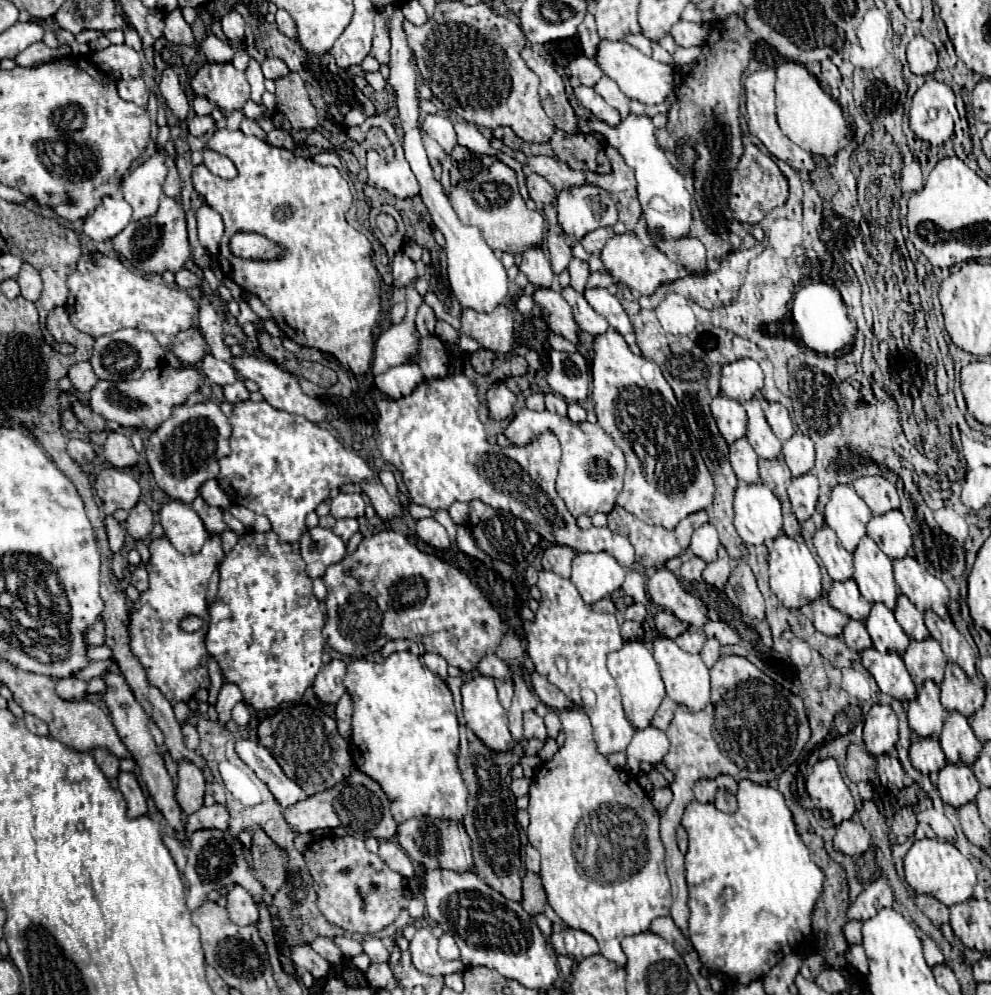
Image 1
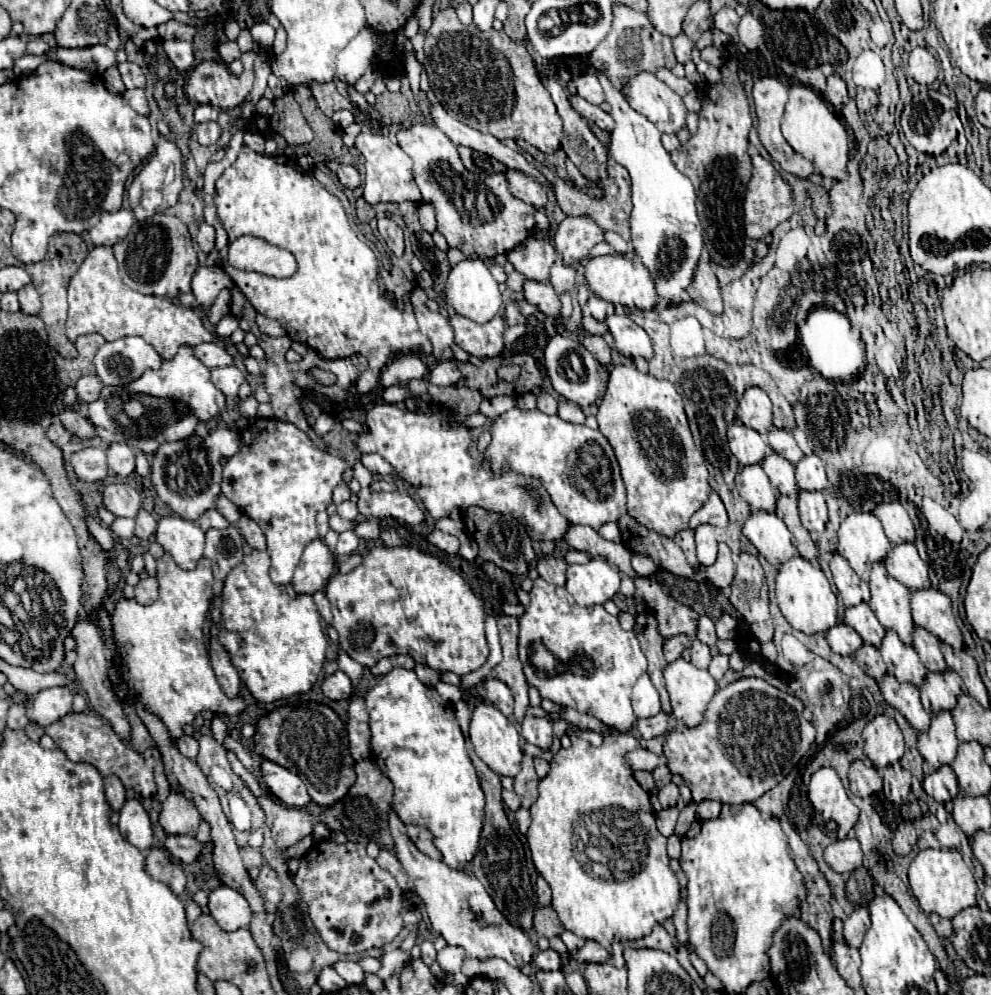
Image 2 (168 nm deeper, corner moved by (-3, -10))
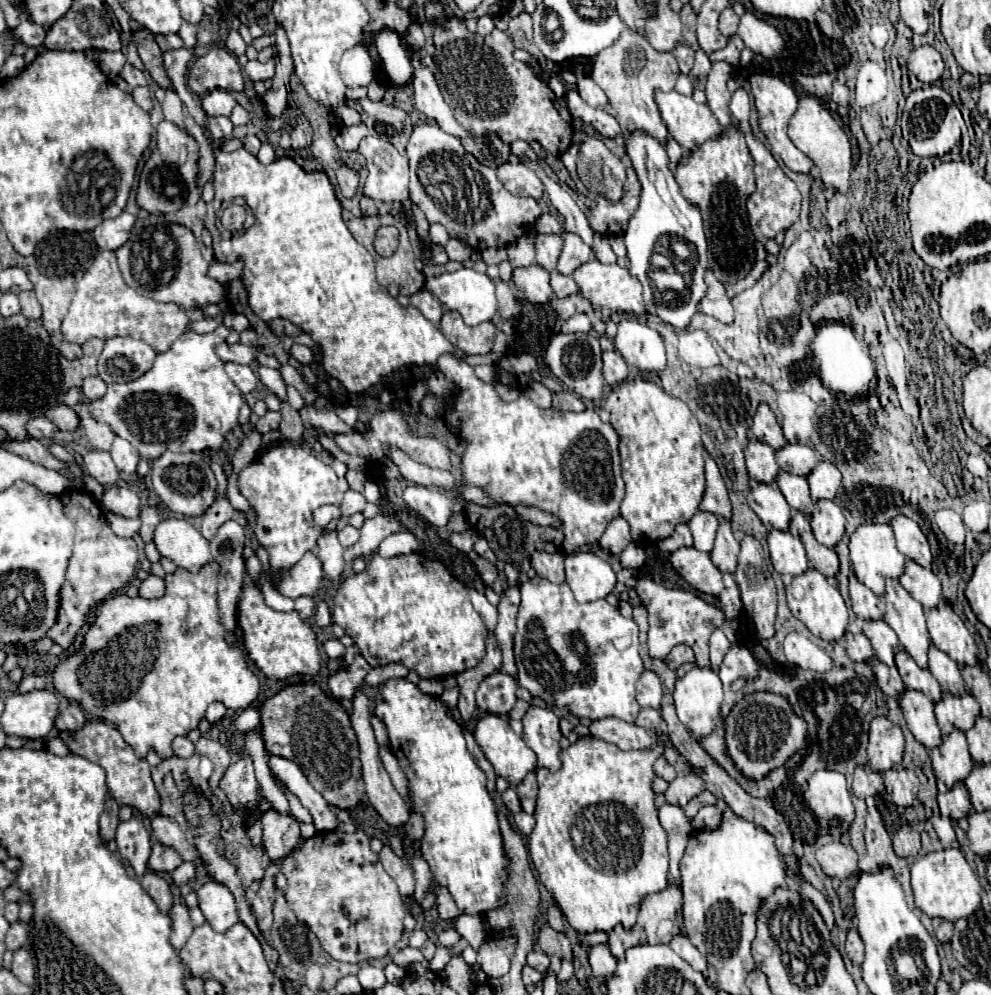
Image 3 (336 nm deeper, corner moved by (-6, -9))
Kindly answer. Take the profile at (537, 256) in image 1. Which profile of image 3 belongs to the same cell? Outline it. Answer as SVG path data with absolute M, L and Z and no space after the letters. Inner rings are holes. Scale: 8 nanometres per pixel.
M536 235L534 249L536 249L536 263L546 271L554 271L560 251L562 251L562 235Z

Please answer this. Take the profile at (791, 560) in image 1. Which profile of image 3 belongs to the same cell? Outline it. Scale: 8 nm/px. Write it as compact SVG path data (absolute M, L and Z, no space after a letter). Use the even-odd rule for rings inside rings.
M808 569L802 575L796 575L792 583L786 587L786 597L788 597L788 607L796 619L800 619L812 635L826 639L826 641L836 641L844 635L846 625L848 625L848 611L846 603L838 591L836 585L832 585L820 571Z

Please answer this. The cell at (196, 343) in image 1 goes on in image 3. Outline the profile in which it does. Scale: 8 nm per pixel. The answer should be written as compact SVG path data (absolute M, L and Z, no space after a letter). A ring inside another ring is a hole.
M220 343L216 345L216 355L224 361L224 363L240 363L240 365L250 365L254 361L256 351L260 351L260 347L248 347L242 343L230 345L230 343Z

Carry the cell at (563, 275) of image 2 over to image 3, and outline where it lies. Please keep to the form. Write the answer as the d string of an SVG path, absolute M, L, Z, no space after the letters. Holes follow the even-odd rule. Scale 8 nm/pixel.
M552 271L552 273L550 273L550 285L552 285L552 289L554 289L554 295L560 297L560 299L562 299L562 297L568 297L568 295L572 295L572 293L578 291L576 281L574 281L572 277L568 277L568 275L558 273L558 271Z

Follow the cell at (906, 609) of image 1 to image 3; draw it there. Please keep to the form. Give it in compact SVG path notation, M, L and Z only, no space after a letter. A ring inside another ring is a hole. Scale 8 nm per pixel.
M930 645L930 649L928 649L928 669L944 691L952 691L954 695L968 693L964 679L960 675L958 663L952 661L944 651L940 651L934 645Z

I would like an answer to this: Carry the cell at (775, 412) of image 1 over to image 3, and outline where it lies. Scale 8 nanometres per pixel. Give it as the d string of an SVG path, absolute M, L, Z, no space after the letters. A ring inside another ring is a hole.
M786 443L776 451L776 461L782 471L792 471L794 475L808 475L818 463L818 455L812 447L802 443Z

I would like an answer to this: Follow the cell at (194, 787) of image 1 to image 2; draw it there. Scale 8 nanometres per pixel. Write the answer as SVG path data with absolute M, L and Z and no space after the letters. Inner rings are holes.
M171 792L169 798L163 802L159 824L167 834L195 836L201 824L201 816L197 808L183 794Z

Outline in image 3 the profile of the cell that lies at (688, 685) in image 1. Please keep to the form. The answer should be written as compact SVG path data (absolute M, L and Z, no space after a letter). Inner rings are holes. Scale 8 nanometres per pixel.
M694 667L676 679L674 701L678 719L696 735L710 735L722 705L722 683L710 667Z

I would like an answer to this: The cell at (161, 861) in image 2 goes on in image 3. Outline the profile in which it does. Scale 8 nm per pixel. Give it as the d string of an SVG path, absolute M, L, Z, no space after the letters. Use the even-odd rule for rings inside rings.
M148 869L142 877L136 877L136 879L152 895L152 899L156 899L160 911L170 911L172 909L172 901L174 901L172 883L164 875Z

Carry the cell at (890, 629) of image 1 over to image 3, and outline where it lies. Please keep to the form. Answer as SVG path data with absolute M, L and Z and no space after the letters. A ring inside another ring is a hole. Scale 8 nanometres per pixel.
M900 649L894 657L896 661L896 667L900 671L900 677L904 681L904 685L908 689L916 689L916 691L922 691L924 695L928 695L932 701L940 699L942 695L942 689L938 685L938 681L932 677L932 673L928 669L922 669L916 665L916 661L904 651Z

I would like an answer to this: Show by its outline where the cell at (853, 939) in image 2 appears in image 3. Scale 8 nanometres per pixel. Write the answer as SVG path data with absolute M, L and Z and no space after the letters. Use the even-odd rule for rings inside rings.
M856 929L848 931L846 953L848 953L848 957L852 959L854 965L862 965L862 961L864 961L864 943L862 943L862 939L860 939L860 935L858 935Z

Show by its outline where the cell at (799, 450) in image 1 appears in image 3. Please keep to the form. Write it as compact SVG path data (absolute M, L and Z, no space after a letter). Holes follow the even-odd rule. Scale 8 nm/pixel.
M820 461L810 473L808 473L808 485L812 491L812 499L834 499L838 487L840 487L840 471L828 463L828 461Z

